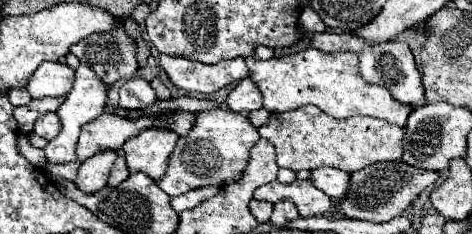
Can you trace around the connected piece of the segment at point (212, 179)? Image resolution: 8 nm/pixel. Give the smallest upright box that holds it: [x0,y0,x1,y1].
[158,109,260,197]

